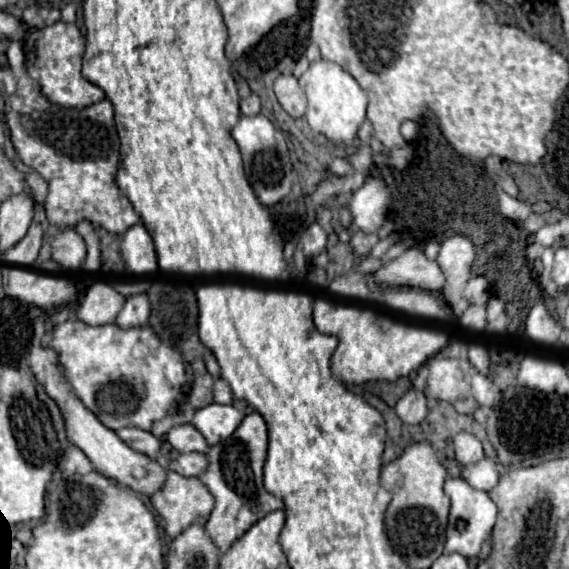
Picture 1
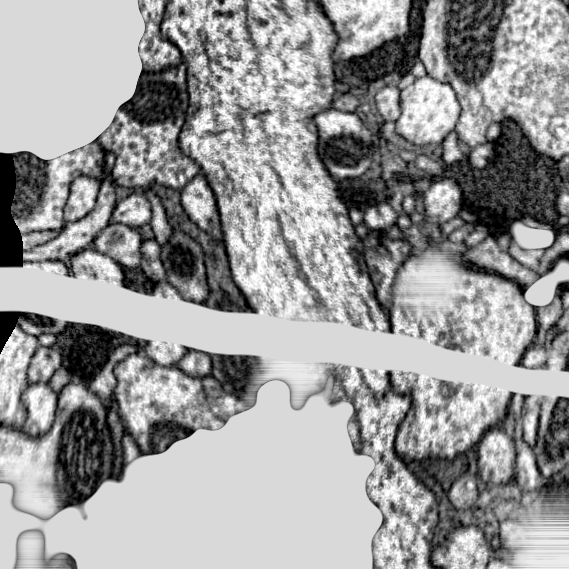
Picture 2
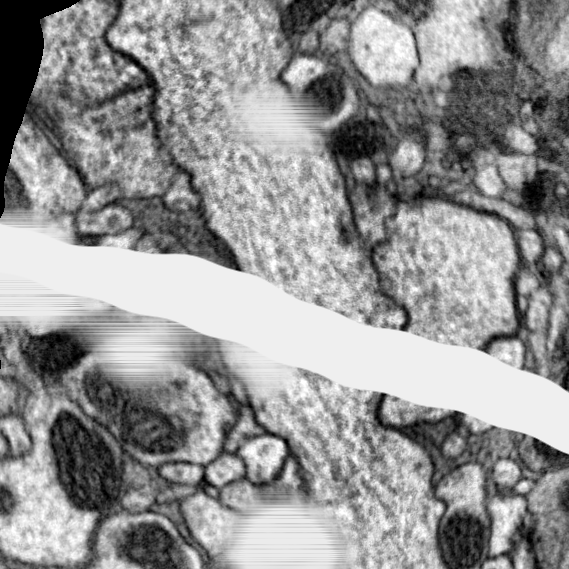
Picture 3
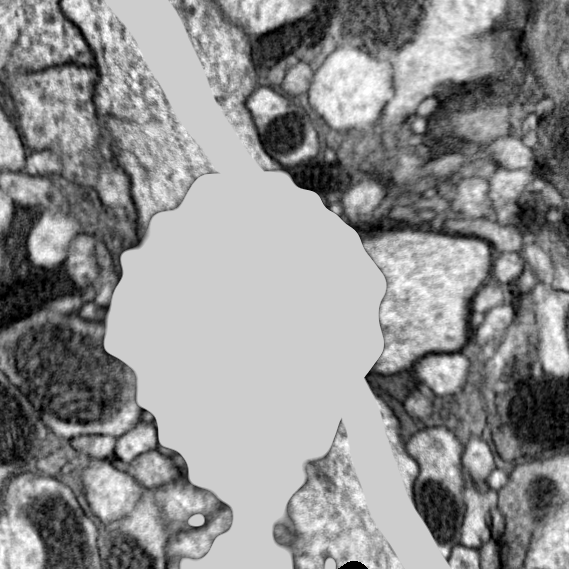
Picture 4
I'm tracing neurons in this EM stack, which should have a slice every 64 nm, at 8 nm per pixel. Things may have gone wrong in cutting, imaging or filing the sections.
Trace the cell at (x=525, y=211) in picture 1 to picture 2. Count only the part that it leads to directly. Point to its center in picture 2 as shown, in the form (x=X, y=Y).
(x=568, y=210)

